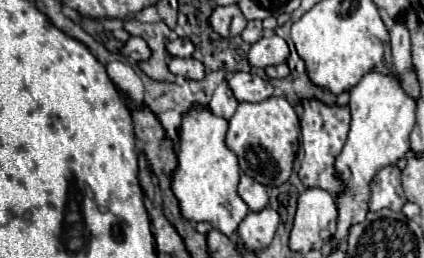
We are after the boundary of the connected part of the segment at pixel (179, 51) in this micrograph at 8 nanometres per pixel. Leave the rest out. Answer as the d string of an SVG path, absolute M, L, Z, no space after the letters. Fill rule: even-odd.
M176 38L174 42L168 42L166 44L166 50L170 56L176 56L176 58L190 58L192 52L194 52L194 46L188 38Z

